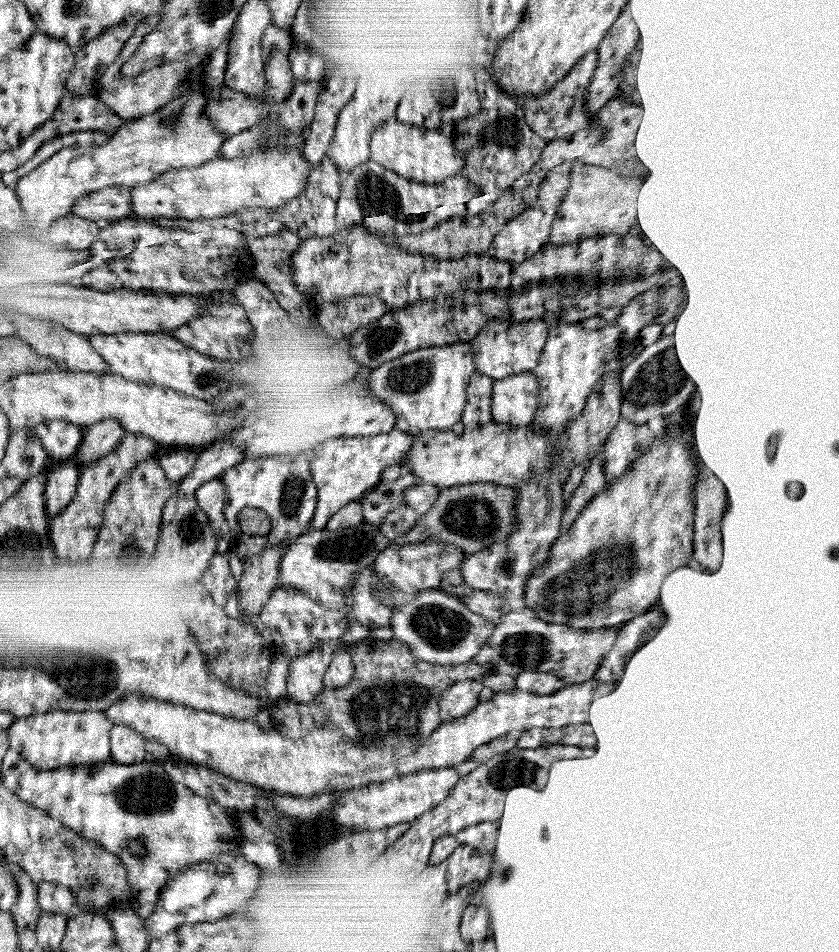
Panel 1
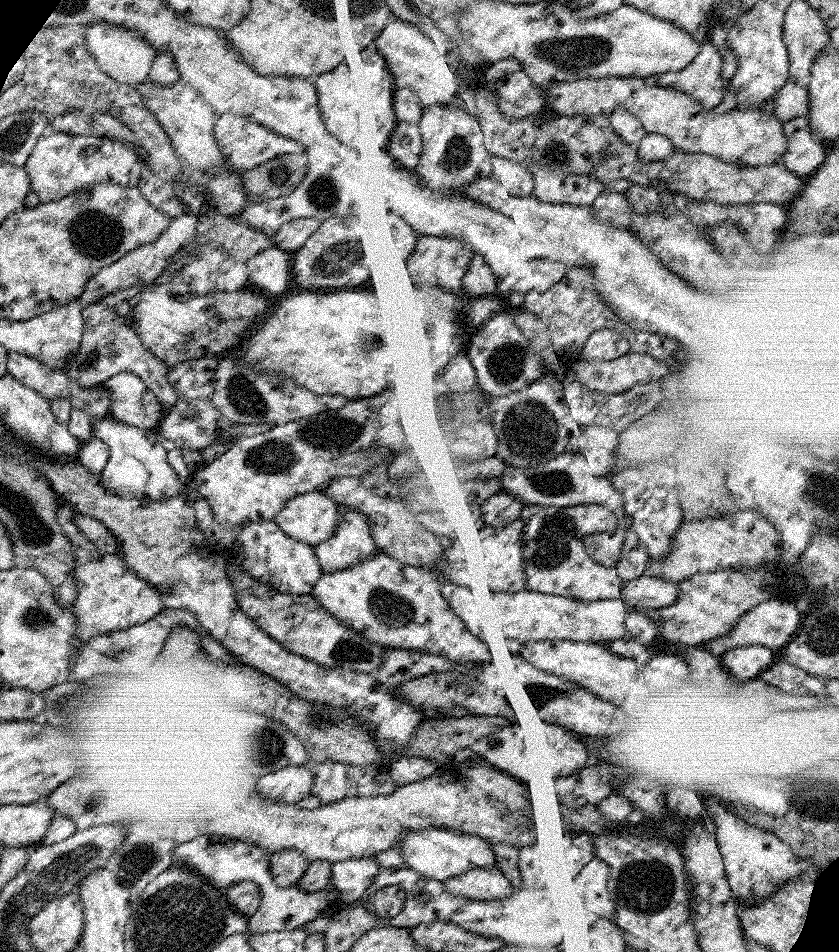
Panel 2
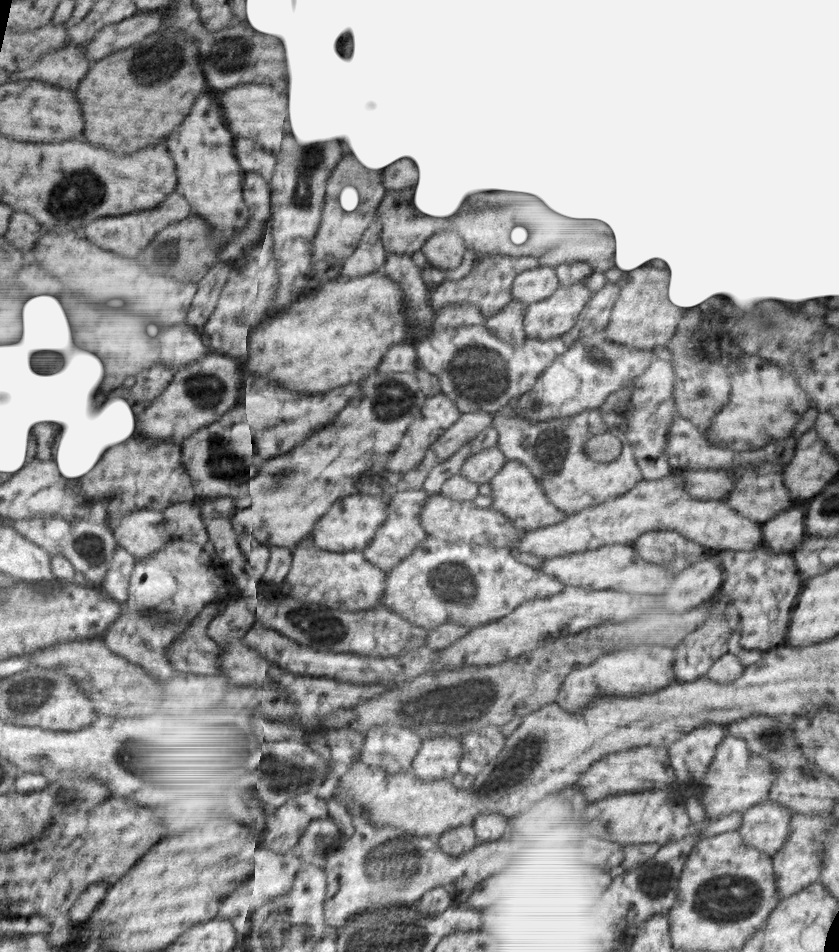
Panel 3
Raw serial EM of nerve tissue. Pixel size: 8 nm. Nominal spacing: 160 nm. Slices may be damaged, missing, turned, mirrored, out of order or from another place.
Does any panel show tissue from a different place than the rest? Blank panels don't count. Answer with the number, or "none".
none

